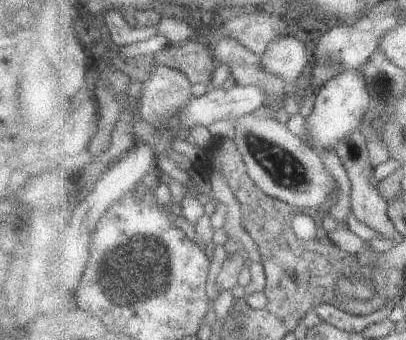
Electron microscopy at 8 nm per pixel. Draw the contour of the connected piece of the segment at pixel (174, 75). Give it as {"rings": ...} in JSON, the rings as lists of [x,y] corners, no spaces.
{"rings":[[[156,64],[149,80],[144,80],[140,92],[140,108],[137,113],[143,120],[155,126],[164,126],[168,116],[180,112],[182,106],[190,104],[193,94],[193,83],[188,74]]]}

